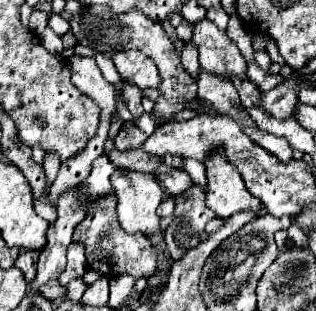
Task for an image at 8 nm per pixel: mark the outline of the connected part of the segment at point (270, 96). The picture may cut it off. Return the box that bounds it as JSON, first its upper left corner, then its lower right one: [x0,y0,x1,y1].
[258,72,298,120]

